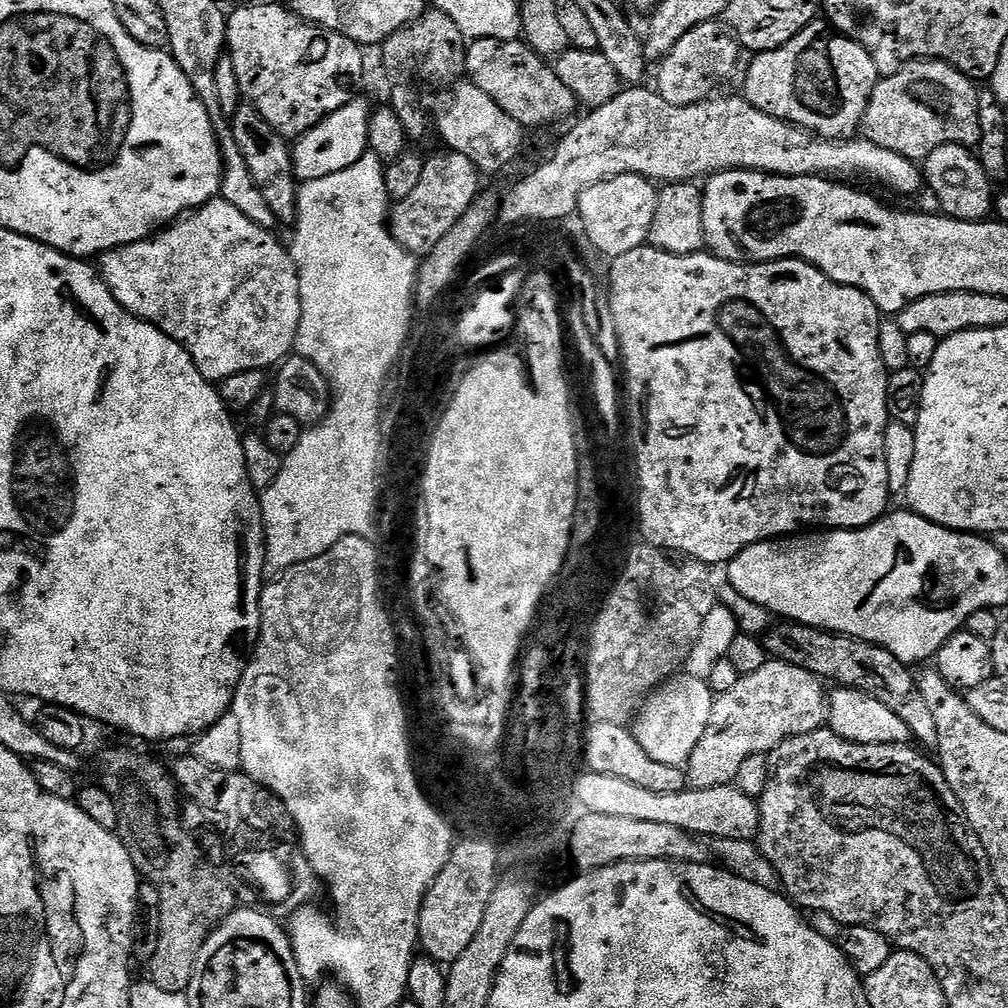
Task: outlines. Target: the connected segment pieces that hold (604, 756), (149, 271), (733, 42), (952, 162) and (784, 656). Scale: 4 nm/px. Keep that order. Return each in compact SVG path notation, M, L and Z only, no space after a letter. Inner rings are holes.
M597 720L589 723L586 735L582 740L582 760L587 771L598 774L614 774L614 778L626 778L626 782L634 782L646 790L654 790L657 794L674 794L686 786L686 772L681 766L666 766L666 762L657 762L650 758L642 746L638 746L638 738L625 725L611 724Z
M223 198L211 200L198 210L193 210L183 218L159 229L155 234L146 240L139 240L133 244L127 244L121 248L115 248L103 253L98 260L98 271L104 277L104 285L112 291L114 298L127 312L139 320L145 320L147 324L152 324L155 328L162 329L174 342L178 342L190 354L190 358L198 366L198 370L205 378L213 382L219 382L230 378L234 374L242 374L246 370L265 370L279 365L296 347L296 335L300 325L300 315L302 306L300 305L300 279L296 273L296 264L292 260L292 253L287 247L284 248L276 241L275 231L258 226L238 206L230 206Z
M720 20L702 22L692 30L686 30L686 34L682 34L682 38L674 42L674 48L655 65L654 91L666 98L670 106L686 106L707 100L717 91L715 88L735 70L740 55L740 42L727 23Z
M960 144L938 146L922 162L922 171L927 187L932 187L936 200L940 203L939 211L956 220L986 220L993 215L994 182L982 170L975 151L963 148Z
M795 622L773 623L762 639L764 649L771 659L810 670L825 682L833 680L833 685L857 688L870 698L878 698L882 706L894 710L894 714L898 714L898 718L902 718L902 722L910 726L917 745L925 744L920 746L928 750L935 749L938 726L934 723L934 713L931 712L930 705L922 699L922 690L913 669L894 654L890 654L890 650L865 640L856 640L852 636L844 636L840 632L826 632L823 628L811 628L808 624Z

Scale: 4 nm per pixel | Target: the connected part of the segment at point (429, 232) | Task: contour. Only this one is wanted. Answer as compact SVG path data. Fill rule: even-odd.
M443 150L437 156L428 156L424 161L422 179L418 187L410 193L410 198L402 198L391 205L388 214L388 231L408 253L417 258L431 254L434 246L450 234L450 230L466 214L466 210L476 200L481 191L480 169L466 158L466 154L458 154L451 150Z

